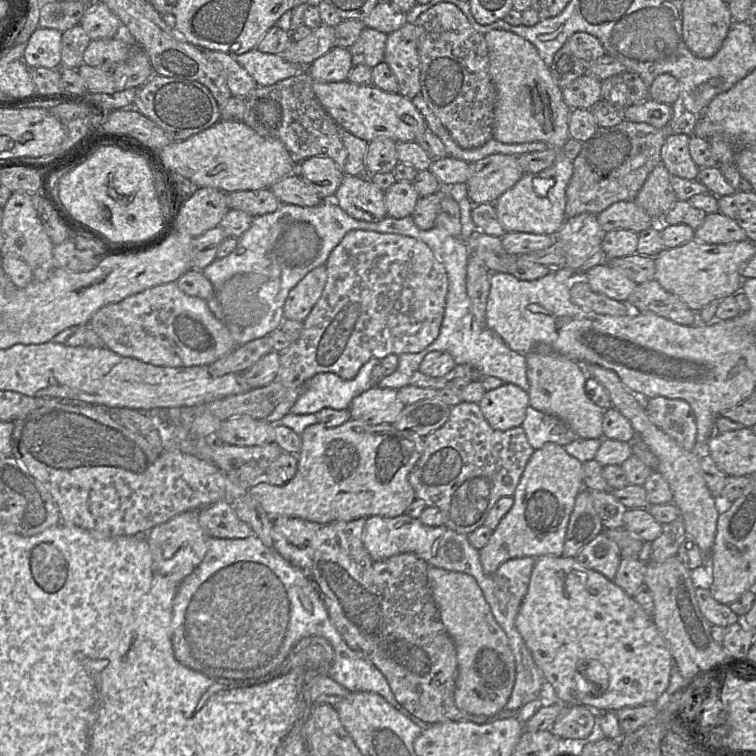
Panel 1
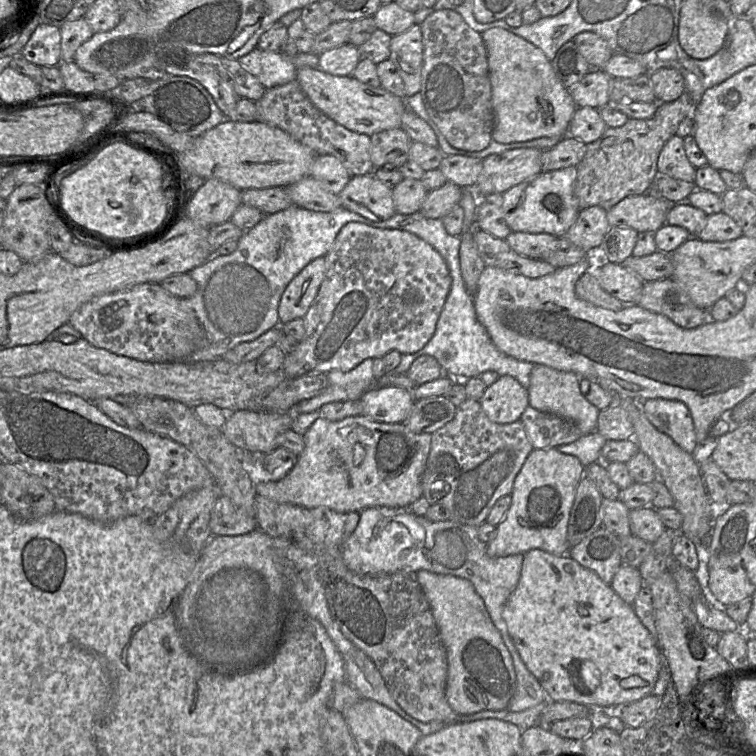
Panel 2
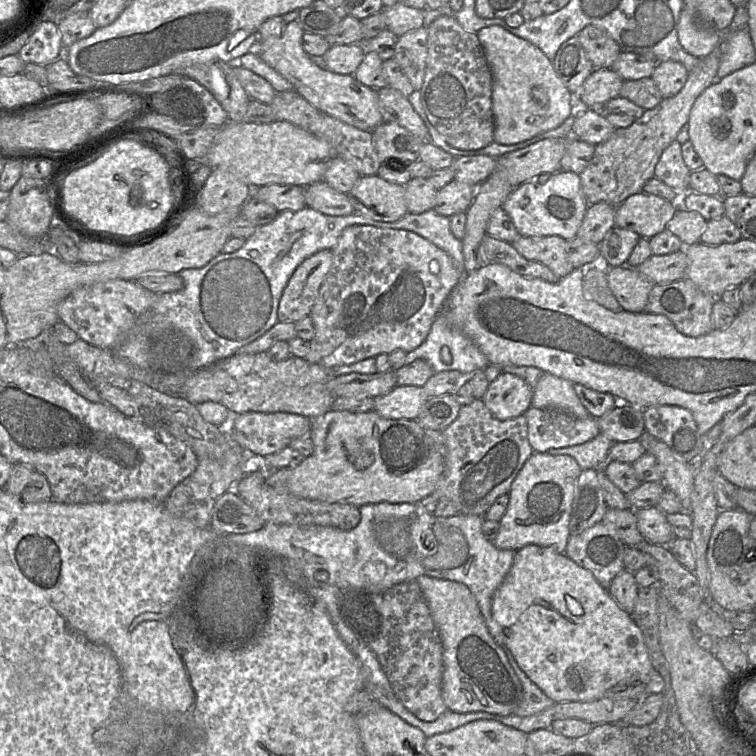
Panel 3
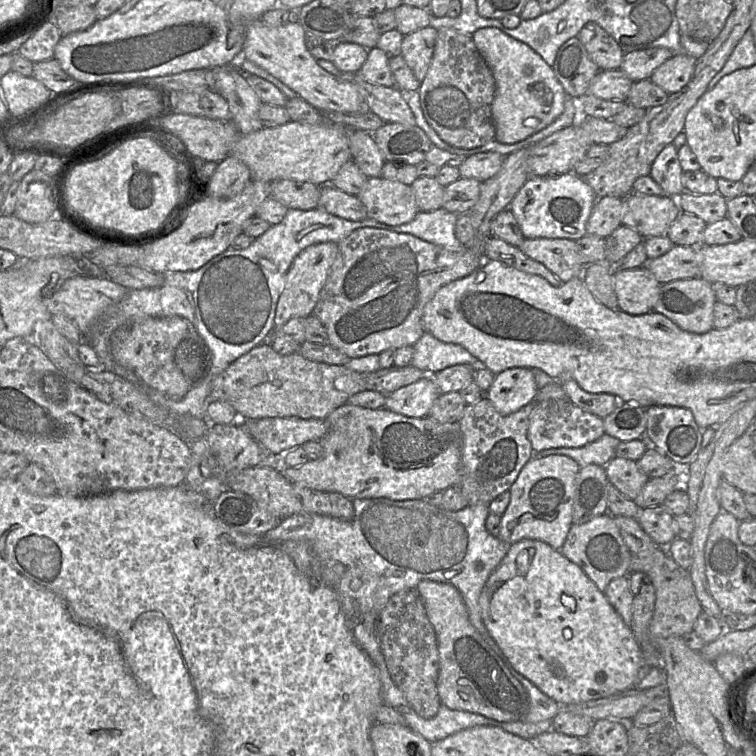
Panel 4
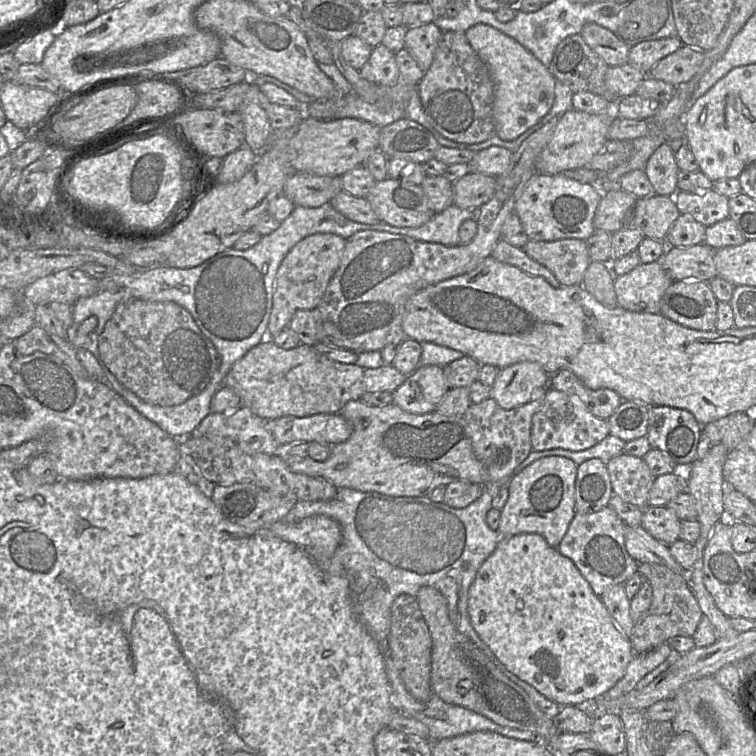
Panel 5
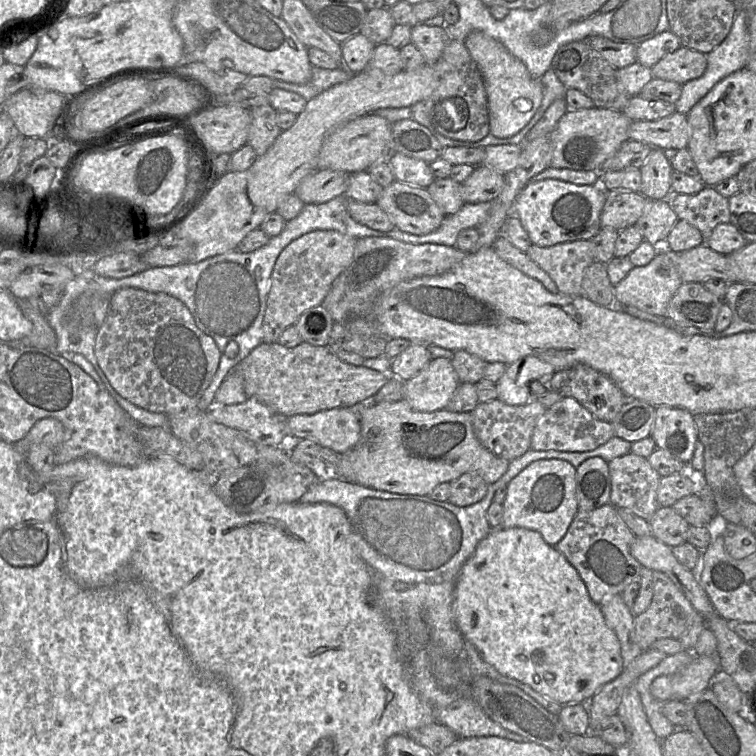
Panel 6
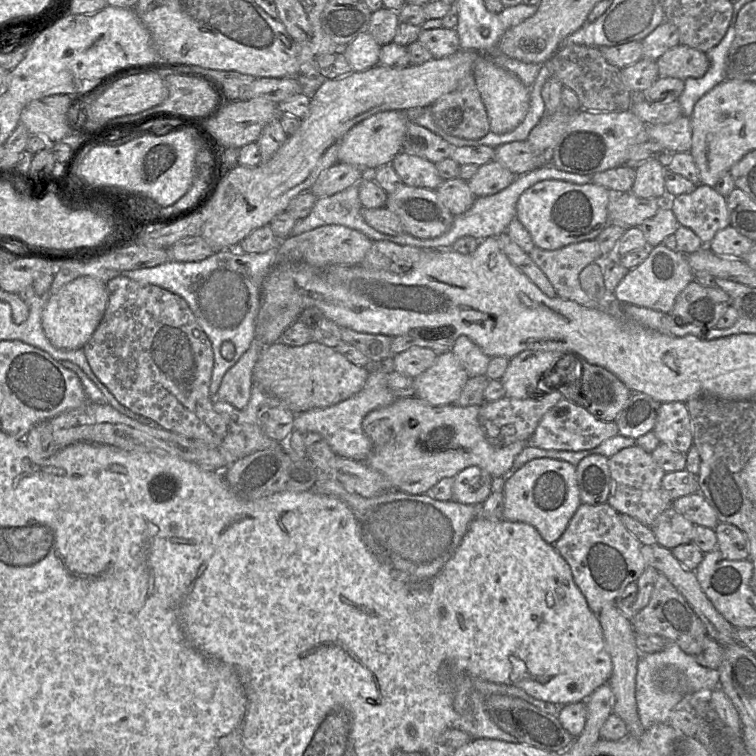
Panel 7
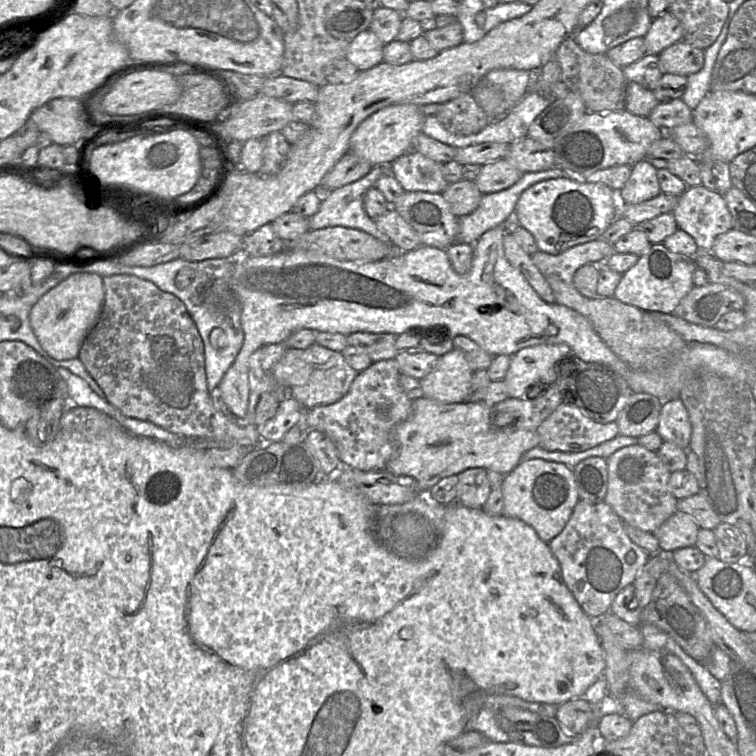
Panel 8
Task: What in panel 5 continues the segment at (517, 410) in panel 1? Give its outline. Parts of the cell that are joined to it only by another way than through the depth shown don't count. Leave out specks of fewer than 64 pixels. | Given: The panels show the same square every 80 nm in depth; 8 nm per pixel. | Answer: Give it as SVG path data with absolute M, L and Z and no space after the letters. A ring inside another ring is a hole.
M523 361L499 369L490 390L490 398L503 409L512 409L543 395L538 380L550 380L542 367L531 361Z

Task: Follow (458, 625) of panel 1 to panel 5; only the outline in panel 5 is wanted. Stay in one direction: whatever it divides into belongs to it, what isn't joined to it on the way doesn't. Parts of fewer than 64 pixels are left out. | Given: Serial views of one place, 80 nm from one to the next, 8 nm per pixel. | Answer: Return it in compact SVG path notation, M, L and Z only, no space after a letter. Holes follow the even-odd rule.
M423 586L419 589L416 597L432 639L431 686L434 694L446 703L472 710L499 725L530 731L543 743L547 743L557 733L567 733L557 731L553 720L541 711L526 691L502 672L504 666L495 656L487 656L472 640L458 631L449 617L447 601L438 589Z

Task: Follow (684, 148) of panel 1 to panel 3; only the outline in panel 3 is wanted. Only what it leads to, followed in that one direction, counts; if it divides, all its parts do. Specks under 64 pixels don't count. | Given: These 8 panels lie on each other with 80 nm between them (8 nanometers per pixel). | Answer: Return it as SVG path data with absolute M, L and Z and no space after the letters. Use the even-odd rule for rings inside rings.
M674 140L662 152L655 166L654 177L681 193L689 191L689 175L691 171L686 166L681 152L681 145Z

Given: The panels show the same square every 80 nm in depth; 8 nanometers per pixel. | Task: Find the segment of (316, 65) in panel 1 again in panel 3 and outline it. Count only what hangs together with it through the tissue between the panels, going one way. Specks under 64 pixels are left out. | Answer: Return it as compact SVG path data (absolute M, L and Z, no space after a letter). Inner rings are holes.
M363 44L333 45L322 56L327 70L343 75L354 75L362 62L366 49Z

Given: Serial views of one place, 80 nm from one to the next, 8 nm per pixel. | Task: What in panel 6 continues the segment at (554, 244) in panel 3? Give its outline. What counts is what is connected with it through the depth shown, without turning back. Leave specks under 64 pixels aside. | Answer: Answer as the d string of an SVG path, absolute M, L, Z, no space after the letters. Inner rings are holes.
M576 240L548 247L532 244L525 253L550 276L558 292L568 295L583 294L583 274L595 261L591 240Z

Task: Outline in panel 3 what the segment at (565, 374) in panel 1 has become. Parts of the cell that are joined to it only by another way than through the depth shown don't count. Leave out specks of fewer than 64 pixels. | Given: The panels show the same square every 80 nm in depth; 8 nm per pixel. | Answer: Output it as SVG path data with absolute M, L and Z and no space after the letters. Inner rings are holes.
M543 373L533 387L531 406L556 408L580 419L591 416L579 400L574 384L549 373Z

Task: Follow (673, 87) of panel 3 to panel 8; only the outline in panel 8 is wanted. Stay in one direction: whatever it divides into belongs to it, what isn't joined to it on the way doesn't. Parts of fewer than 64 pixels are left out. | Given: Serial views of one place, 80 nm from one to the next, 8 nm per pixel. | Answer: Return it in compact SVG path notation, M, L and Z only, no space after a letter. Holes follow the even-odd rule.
M681 40L659 54L663 74L688 76L699 72L704 65L704 50Z

